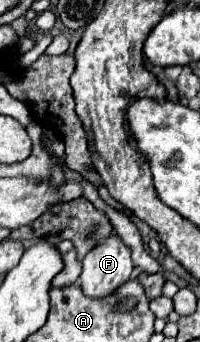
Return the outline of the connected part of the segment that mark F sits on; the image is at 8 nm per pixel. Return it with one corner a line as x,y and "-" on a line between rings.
109,236
97,244
83,260
79,286
89,298
111,296
131,278
131,250
117,236

